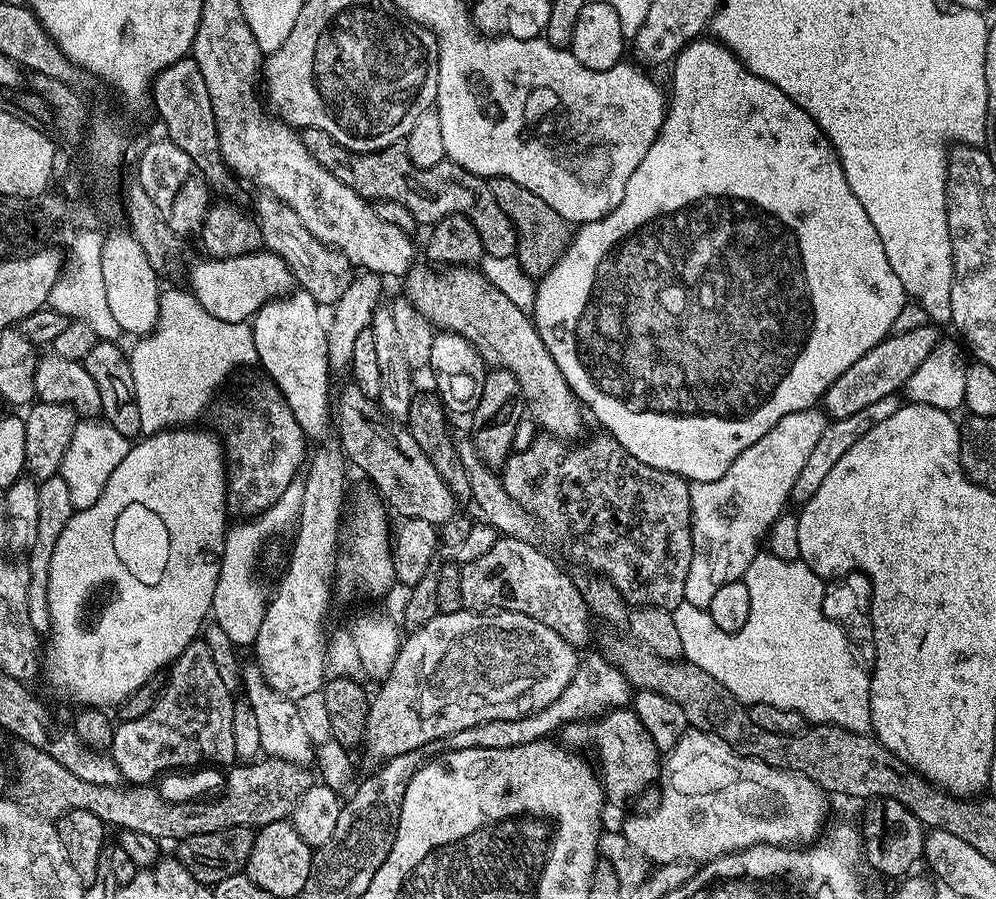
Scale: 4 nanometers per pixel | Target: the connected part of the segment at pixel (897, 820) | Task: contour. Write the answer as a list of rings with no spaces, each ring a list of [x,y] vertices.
[[[881,796],[867,801],[862,823],[862,856],[876,872],[884,876],[904,878],[913,871],[917,863],[921,863],[924,855],[924,837],[926,829],[902,802],[894,802],[894,798]]]

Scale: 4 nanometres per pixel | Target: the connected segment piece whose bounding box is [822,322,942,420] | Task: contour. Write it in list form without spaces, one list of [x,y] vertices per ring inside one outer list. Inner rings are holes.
[[[923,322],[917,328],[908,328],[905,332],[901,330],[893,331],[884,337],[878,346],[866,350],[846,374],[842,374],[832,385],[825,390],[822,397],[822,408],[832,420],[850,418],[850,414],[858,414],[866,406],[871,406],[873,402],[882,402],[882,398],[896,396],[904,387],[904,383],[930,358],[932,351],[942,339],[941,329],[931,323]]]

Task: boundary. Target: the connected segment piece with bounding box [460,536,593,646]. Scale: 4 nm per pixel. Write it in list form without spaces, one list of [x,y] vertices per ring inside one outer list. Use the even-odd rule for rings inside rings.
[[[512,536],[496,538],[490,550],[481,557],[465,563],[460,570],[461,578],[461,605],[468,610],[499,610],[502,612],[517,612],[526,614],[542,626],[550,626],[568,644],[581,646],[592,636],[592,624],[588,603],[584,601],[584,592],[543,552],[535,548],[528,540],[515,540]]]

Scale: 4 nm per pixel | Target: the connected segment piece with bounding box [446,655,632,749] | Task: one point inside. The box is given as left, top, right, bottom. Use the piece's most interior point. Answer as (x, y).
(597, 687)

